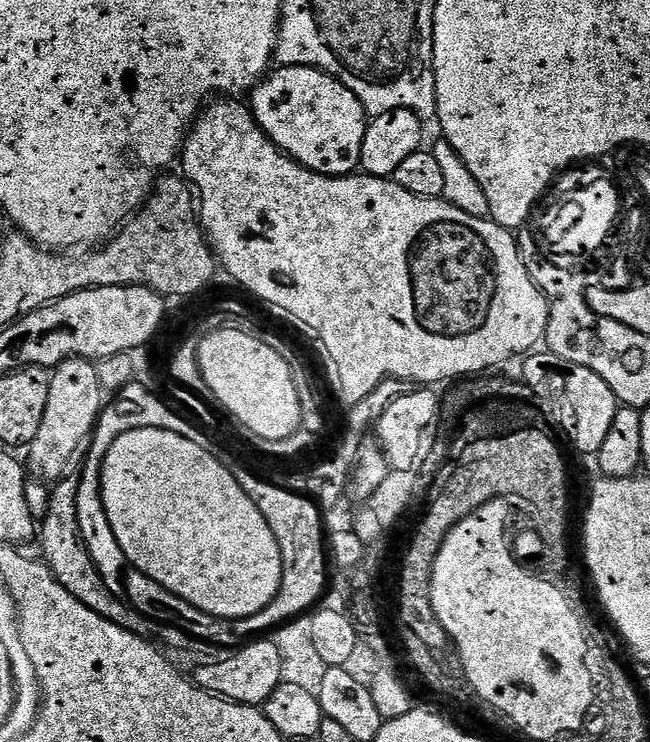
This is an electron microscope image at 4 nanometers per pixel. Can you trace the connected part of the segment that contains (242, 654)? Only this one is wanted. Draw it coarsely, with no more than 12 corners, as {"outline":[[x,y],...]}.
{"outline":[[256,638],[196,685],[234,703],[264,705],[284,680],[275,639]]}

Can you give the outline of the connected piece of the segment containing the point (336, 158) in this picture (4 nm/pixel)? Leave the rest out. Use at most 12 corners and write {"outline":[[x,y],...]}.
{"outline":[[305,64],[251,89],[260,129],[304,168],[350,176],[368,120]]}

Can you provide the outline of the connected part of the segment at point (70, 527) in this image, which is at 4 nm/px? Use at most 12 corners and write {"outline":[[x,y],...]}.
{"outline":[[80,477],[51,485],[38,532],[61,584],[88,600],[98,572],[79,529]]}

